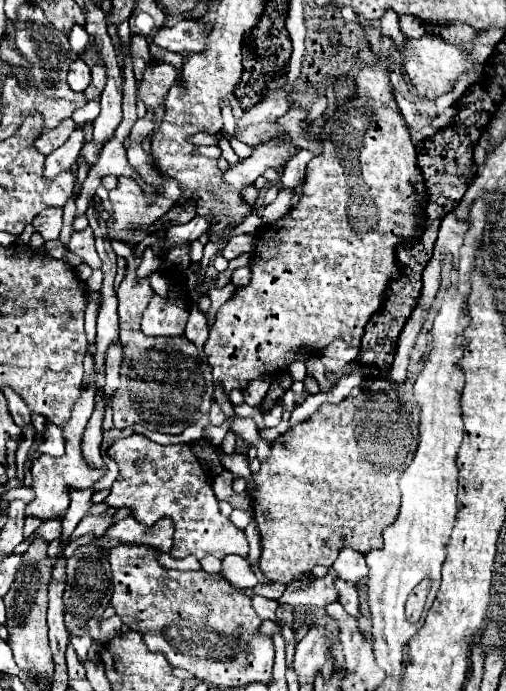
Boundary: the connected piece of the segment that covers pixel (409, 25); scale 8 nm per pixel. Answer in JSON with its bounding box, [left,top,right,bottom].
[398,15,426,37]

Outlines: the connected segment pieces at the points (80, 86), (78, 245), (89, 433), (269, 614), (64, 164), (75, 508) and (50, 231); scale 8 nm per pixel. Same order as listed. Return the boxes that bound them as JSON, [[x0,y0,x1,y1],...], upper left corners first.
[[68,59,90,93],[68,227,100,269],[82,395,104,467],[252,595,278,621],[44,127,86,177],[62,489,92,547],[32,207,62,241]]

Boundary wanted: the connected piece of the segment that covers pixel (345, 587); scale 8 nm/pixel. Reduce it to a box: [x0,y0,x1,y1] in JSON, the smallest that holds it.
[336,581,360,617]

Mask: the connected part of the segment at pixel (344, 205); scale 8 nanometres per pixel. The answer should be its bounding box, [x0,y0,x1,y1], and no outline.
[204,37,424,393]

